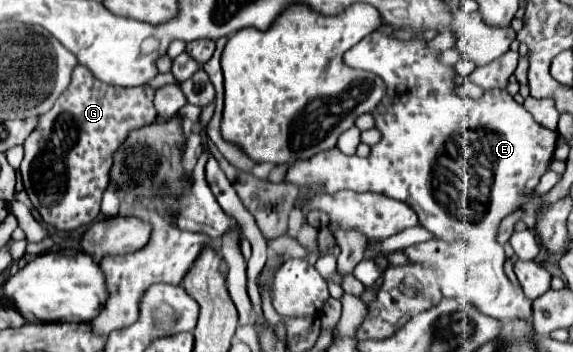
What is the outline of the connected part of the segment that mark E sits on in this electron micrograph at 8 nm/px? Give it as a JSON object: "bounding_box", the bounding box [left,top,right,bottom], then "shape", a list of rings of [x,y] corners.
{"bounding_box":[285,32,557,322],"shape":[[[373,32],[355,44],[347,54],[345,62],[353,68],[361,68],[381,76],[387,84],[387,94],[373,110],[375,124],[383,138],[371,148],[367,158],[346,156],[337,147],[325,150],[309,160],[299,160],[289,166],[285,176],[287,182],[297,186],[321,184],[325,194],[337,190],[355,192],[379,192],[389,198],[409,204],[417,216],[419,224],[435,234],[439,240],[459,240],[465,238],[465,260],[469,270],[467,294],[471,302],[483,312],[501,322],[511,320],[531,320],[531,300],[525,298],[519,286],[515,286],[503,272],[505,252],[503,246],[495,242],[497,224],[511,212],[515,212],[529,198],[529,192],[537,186],[539,178],[549,170],[557,132],[549,130],[533,120],[533,116],[513,100],[507,90],[487,90],[483,98],[469,100],[453,90],[453,78],[457,76],[453,66],[443,66],[437,60],[439,52],[429,50],[425,40],[395,40],[387,34]]]}

